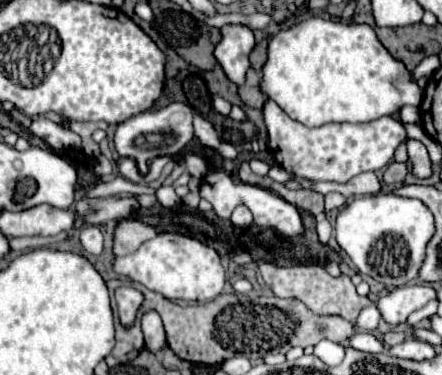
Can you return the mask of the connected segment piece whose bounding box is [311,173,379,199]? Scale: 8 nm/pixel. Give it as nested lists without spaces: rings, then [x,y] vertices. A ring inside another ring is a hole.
[[[359,173],[357,177],[349,179],[347,183],[315,183],[311,187],[313,191],[319,191],[319,193],[341,193],[349,199],[353,197],[361,197],[361,195],[371,195],[371,193],[377,193],[379,191],[379,179],[375,177],[375,173]]]

